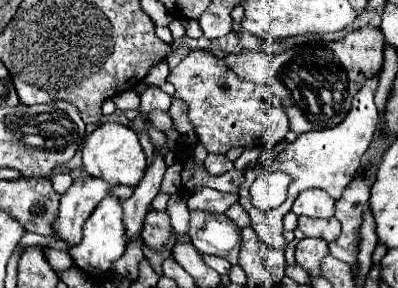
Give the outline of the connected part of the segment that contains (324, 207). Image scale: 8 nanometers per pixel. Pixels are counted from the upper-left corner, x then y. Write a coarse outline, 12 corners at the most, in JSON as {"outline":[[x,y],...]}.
{"outline":[[322,189],[296,197],[296,215],[328,219],[334,199]]}

